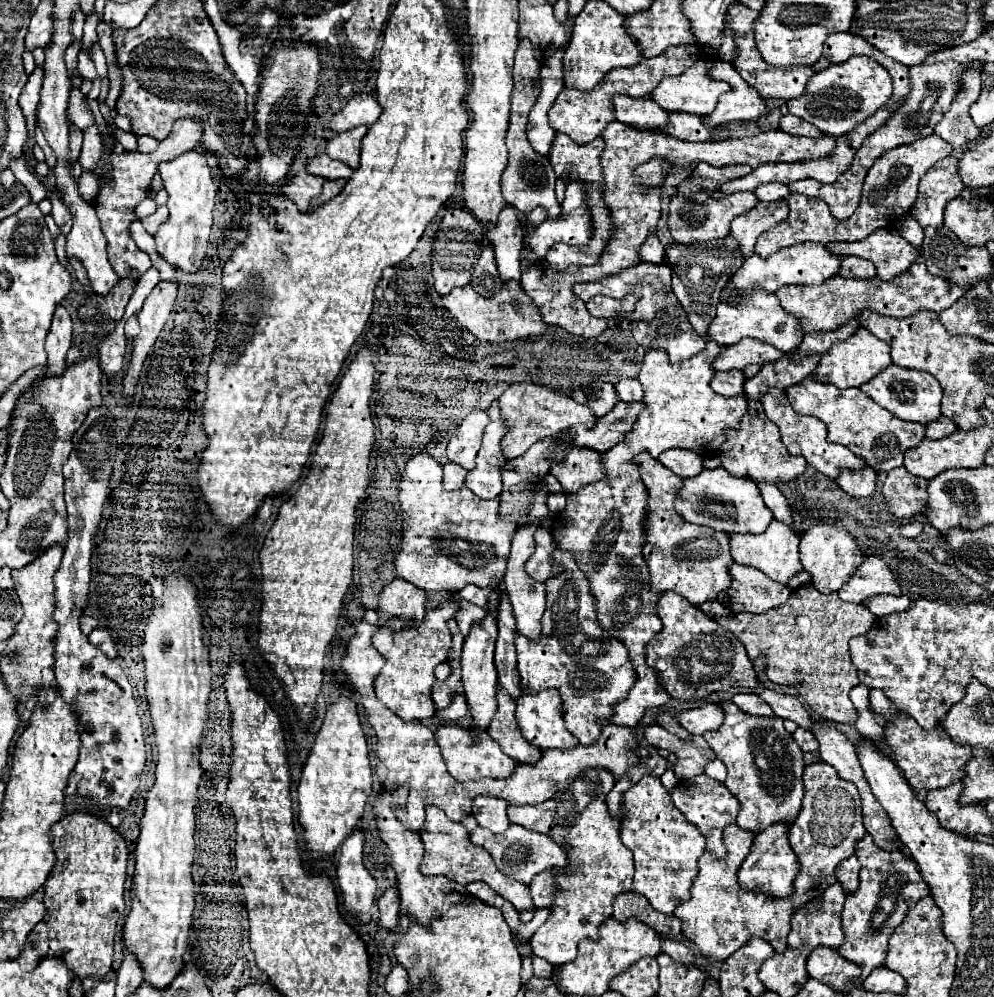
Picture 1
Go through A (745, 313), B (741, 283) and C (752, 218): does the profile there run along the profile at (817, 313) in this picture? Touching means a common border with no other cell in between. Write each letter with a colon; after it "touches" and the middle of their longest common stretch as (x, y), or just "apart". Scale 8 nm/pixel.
A: touches (788, 313)
B: touches (806, 284)
C: apart

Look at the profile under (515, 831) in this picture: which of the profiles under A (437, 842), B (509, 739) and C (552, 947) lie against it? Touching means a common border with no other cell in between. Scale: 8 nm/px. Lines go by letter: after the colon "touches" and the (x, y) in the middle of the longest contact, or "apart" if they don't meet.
A: touches (494, 861)
B: apart
C: touches (550, 836)

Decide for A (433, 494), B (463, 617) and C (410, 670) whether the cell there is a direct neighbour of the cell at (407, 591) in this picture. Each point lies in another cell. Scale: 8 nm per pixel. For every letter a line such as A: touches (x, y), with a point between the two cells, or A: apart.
A: touches (413, 584)
B: apart
C: touches (403, 626)

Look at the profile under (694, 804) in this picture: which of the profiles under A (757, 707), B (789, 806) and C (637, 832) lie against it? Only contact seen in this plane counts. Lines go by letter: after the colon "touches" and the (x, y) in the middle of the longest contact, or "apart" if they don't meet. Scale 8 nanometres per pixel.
A: apart
B: touches (736, 798)
C: touches (689, 822)

